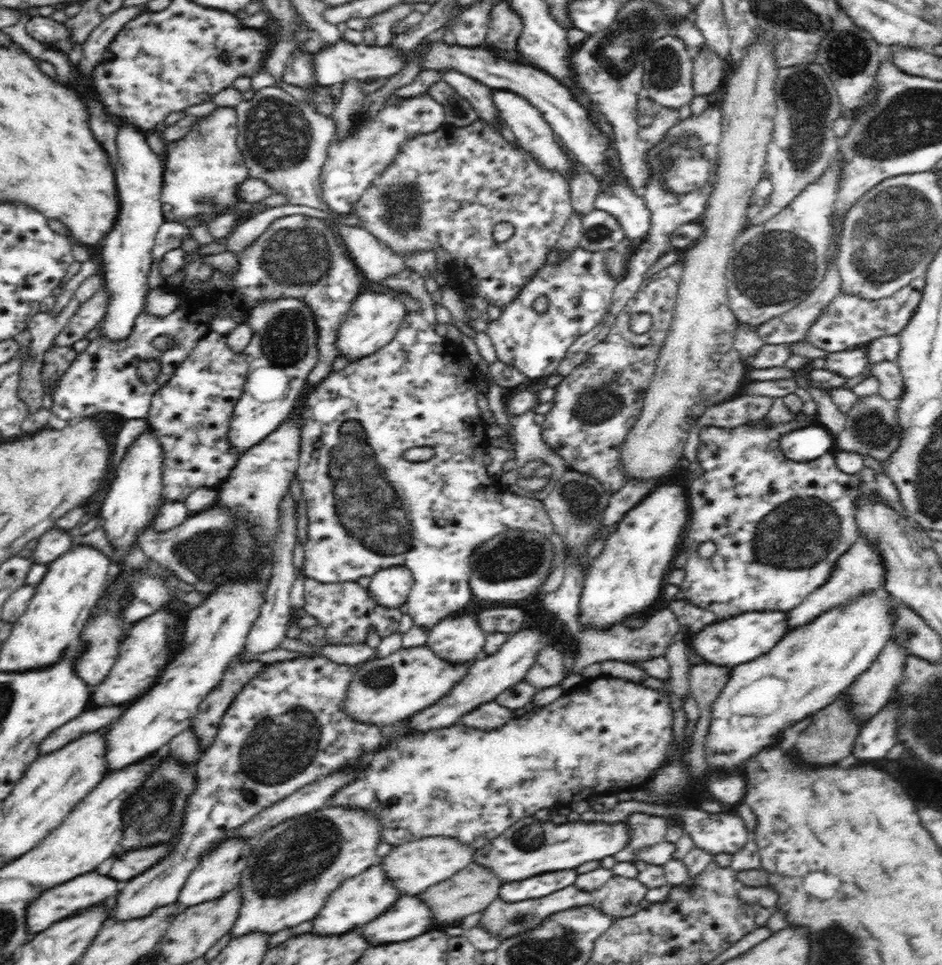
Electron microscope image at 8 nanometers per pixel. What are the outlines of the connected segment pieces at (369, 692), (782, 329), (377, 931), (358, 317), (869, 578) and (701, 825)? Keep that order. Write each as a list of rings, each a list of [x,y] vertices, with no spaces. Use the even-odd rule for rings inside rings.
[[[428,645],[402,648],[384,658],[370,658],[360,665],[340,707],[358,722],[384,725],[408,719],[443,699],[466,676],[470,664],[448,663]]]
[[[836,262],[827,264],[823,279],[800,304],[796,305],[796,308],[791,308],[783,315],[756,327],[765,344],[794,343],[804,339],[808,328],[841,292],[842,279]]]
[[[402,896],[388,912],[362,926],[364,938],[370,944],[390,944],[416,938],[428,932],[432,924],[432,911],[418,896]]]
[[[394,289],[384,292],[364,291],[360,293],[352,302],[349,314],[344,318],[338,330],[336,347],[340,351],[340,356],[345,356],[349,362],[355,361],[363,356],[371,355],[388,344],[396,336],[408,312],[402,296],[404,296],[404,291]]]
[[[861,533],[858,534],[857,542],[836,560],[836,566],[832,570],[832,574],[827,578],[826,584],[822,584],[820,588],[811,592],[802,604],[795,606],[792,610],[787,611],[787,626],[789,633],[791,630],[804,628],[808,624],[812,624],[812,620],[818,620],[824,611],[836,605],[847,603],[852,597],[876,591],[878,588],[884,588],[885,568],[880,555],[876,553],[876,549],[872,549],[872,543],[868,543]]]
[[[681,804],[666,813],[678,816],[682,820],[683,833],[692,837],[694,846],[712,853],[712,856],[720,852],[738,852],[751,839],[740,815],[728,812],[708,814],[703,809],[683,808]]]

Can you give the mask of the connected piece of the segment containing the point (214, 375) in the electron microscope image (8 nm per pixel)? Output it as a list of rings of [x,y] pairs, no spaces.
[[[210,330],[201,338],[192,350],[192,354],[172,373],[172,376],[151,398],[148,409],[147,424],[154,430],[162,451],[163,490],[162,499],[169,502],[185,503],[186,498],[198,488],[218,488],[228,479],[231,470],[238,462],[238,453],[230,444],[228,430],[235,411],[236,401],[243,394],[247,377],[248,363],[244,353],[234,353],[226,343],[226,335]]]

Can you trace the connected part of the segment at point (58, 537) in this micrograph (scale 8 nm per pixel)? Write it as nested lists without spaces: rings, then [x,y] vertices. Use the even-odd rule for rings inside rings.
[[[52,528],[40,537],[38,546],[32,552],[32,564],[48,564],[64,556],[72,546],[72,531],[60,528]]]

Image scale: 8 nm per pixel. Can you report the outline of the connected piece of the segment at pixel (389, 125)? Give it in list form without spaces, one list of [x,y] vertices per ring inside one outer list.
[[[430,95],[405,98],[393,106],[387,104],[373,119],[353,123],[346,140],[335,140],[328,148],[328,156],[320,175],[321,195],[325,206],[339,214],[352,214],[356,201],[364,194],[401,152],[403,145],[419,135],[438,130],[445,120],[443,105]]]

